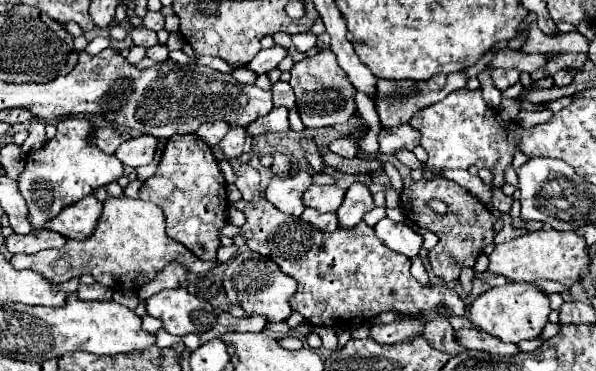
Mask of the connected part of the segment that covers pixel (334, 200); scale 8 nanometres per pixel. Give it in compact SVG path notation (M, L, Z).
M310 185L304 195L302 203L306 207L318 209L322 213L336 211L344 201L344 189L338 185Z

